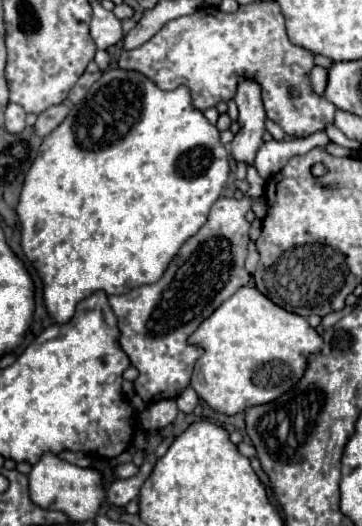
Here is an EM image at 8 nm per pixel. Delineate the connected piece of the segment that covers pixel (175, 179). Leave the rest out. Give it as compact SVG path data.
M121 68L103 72L101 78L87 90L85 100L75 104L69 116L47 138L43 138L39 154L23 182L23 190L17 204L17 216L21 222L21 248L43 282L43 300L49 316L57 324L63 324L71 320L77 302L99 290L103 290L107 296L127 294L137 286L157 282L163 276L163 270L167 268L171 258L179 252L179 246L183 246L183 242L191 238L191 234L195 234L199 226L203 226L203 222L207 222L209 208L221 196L221 190L229 178L227 158L229 154L219 140L219 130L207 122L203 112L191 106L191 94L185 86L179 86L175 90L161 90L149 78L143 78L143 74L139 72L129 72Z

